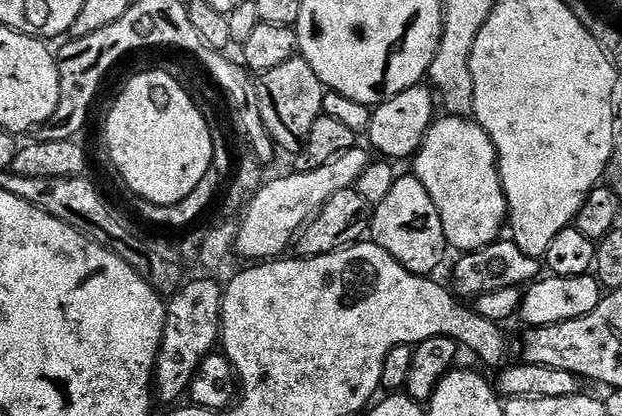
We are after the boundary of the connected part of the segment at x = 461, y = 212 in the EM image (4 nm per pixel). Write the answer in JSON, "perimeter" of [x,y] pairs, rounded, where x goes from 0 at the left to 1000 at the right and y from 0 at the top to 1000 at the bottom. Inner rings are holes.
{"perimeter":[[[709,281],[691,303],[677,339],[677,353],[669,373],[662,375],[662,418],[693,464],[693,483],[699,483],[699,502],[706,502],[706,522],[712,531],[712,560],[717,587],[728,594],[735,608],[768,603],[786,584],[801,582],[799,565],[815,536],[815,500],[812,466],[805,442],[805,418],[799,404],[799,361],[793,353],[789,329],[764,291],[748,281]]]}

